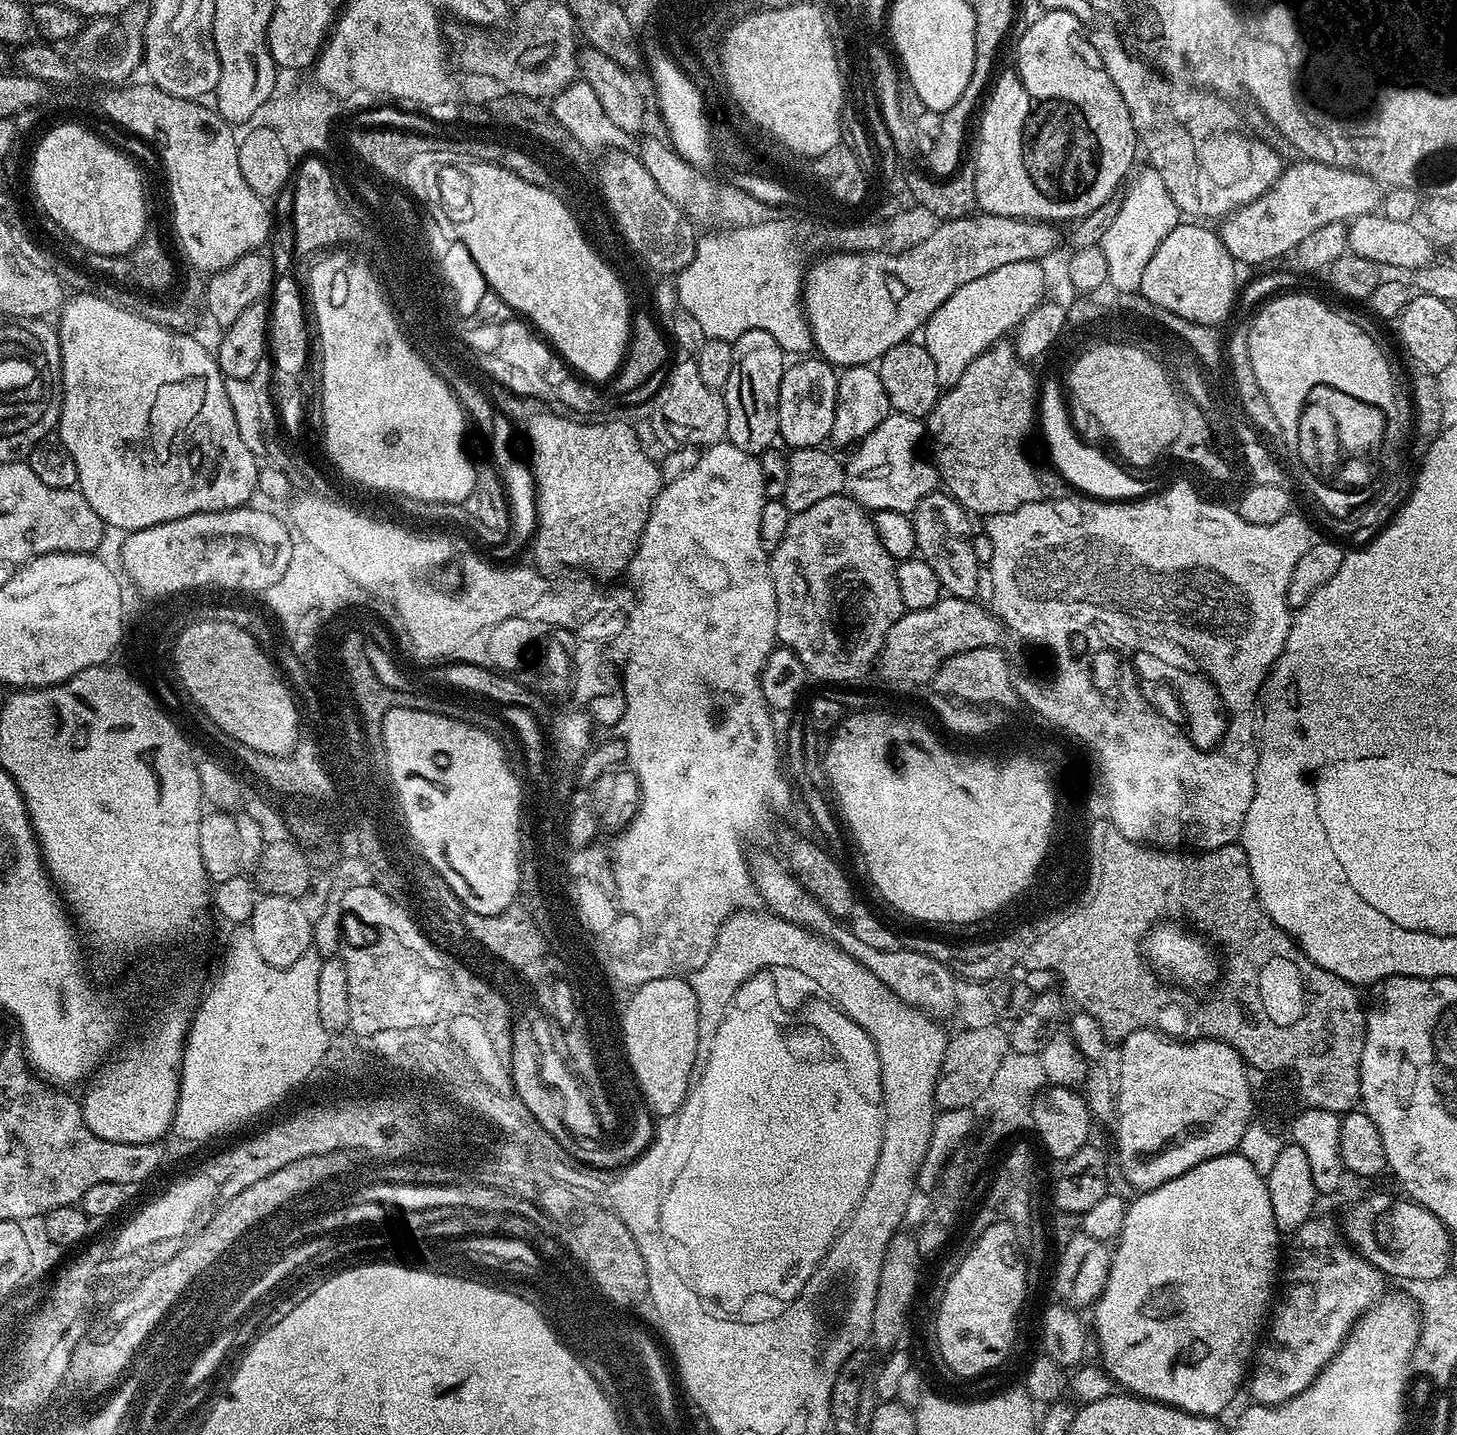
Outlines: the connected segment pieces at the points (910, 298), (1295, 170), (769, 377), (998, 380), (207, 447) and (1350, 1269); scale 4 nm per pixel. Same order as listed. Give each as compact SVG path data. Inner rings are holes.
M973 214L937 223L932 228L931 240L906 256L868 256L865 252L829 251L829 256L822 257L804 273L804 319L812 332L815 351L840 370L859 364L875 365L886 350L915 337L928 319L936 315L938 306L945 304L950 294L966 286L966 282L974 282L974 278L982 278L982 274L994 274L994 270L1002 270L1002 266L1010 266L1014 262L1043 261L1044 256L1050 255L1062 244L1062 232L1060 236L1056 228L1059 227L1055 223L1046 220Z
M1296 160L1289 163L1279 178L1256 201L1243 205L1231 215L1223 217L1221 228L1218 228L1220 241L1233 260L1258 266L1268 264L1279 256L1287 257L1309 234L1314 234L1322 226L1330 226L1330 222L1351 222L1360 216L1373 215L1382 204L1382 188L1365 172L1351 168L1335 168L1333 164L1320 164L1317 160Z
M746 330L732 344L734 366L722 390L728 411L727 443L753 454L767 452L778 440L778 390L786 367L786 354L766 330Z
M1007 339L999 340L996 344L992 344L979 356L974 358L974 362L970 362L970 366L966 366L966 370L962 374L962 378L958 378L958 382L954 382L945 387L940 393L940 401L932 407L931 412L926 417L926 440L932 443L932 452L930 451L930 459L936 465L936 474L939 483L943 485L949 496L956 499L957 505L961 509L963 507L968 512L973 512L976 516L987 518L994 514L1006 514L1010 510L1018 510L1018 506L1026 506L1034 502L1046 502L1047 500L1058 500L1065 495L1066 483L1059 473L1052 467L1043 455L1036 456L1036 452L1028 443L1032 440L1032 428L1037 427L1037 395L1038 380L1032 377L1032 372L1027 363L1020 359L1020 355L1016 353L1015 347Z
M73 295L58 313L60 387L64 393L60 403L58 444L68 451L70 458L74 458L74 466L78 466L78 491L84 495L86 502L90 502L94 514L98 514L98 518L102 518L109 529L121 528L121 533L127 534L158 526L162 522L186 518L195 512L221 512L245 507L251 501L248 499L252 494L254 496L254 488L251 483L248 485L244 481L244 476L253 475L257 457L248 449L246 442L242 442L242 434L238 434L238 422L234 422L234 406L230 406L230 398L226 398L226 377L216 363L215 355L211 351L207 352L194 337L187 336L187 331L171 332L170 329L163 328L136 312L127 312L100 296L86 295Z
M1319 1216L1307 1220L1298 1231L1291 1233L1289 1240L1292 1241L1289 1244L1287 1241L1286 1255L1282 1260L1282 1279L1278 1284L1278 1299L1271 1309L1266 1335L1255 1353L1254 1363L1246 1380L1246 1392L1248 1388L1255 1403L1281 1404L1302 1394L1302 1390L1306 1390L1306 1386L1310 1386L1318 1373L1327 1366L1330 1358L1334 1358L1348 1332L1356 1325L1356 1319L1385 1295L1384 1273L1360 1257L1360 1253L1345 1240L1337 1221L1335 1224L1334 1221Z

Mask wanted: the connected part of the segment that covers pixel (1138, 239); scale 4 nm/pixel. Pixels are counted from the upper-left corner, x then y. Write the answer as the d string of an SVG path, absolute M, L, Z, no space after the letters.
M1144 166L1144 169L1138 172L1131 177L1127 185L1128 193L1126 193L1127 188L1123 193L1118 214L1114 214L1114 222L1110 222L1110 226L1106 226L1102 234L1105 240L1101 250L1106 256L1109 270L1107 283L1111 287L1116 287L1117 293L1120 294L1123 294L1130 286L1130 276L1128 276L1130 268L1134 272L1134 268L1146 266L1150 258L1154 256L1154 250L1161 244L1162 238L1166 238L1170 230L1174 230L1182 223L1180 208L1170 196L1170 191L1162 182L1162 177L1157 170L1151 166Z

